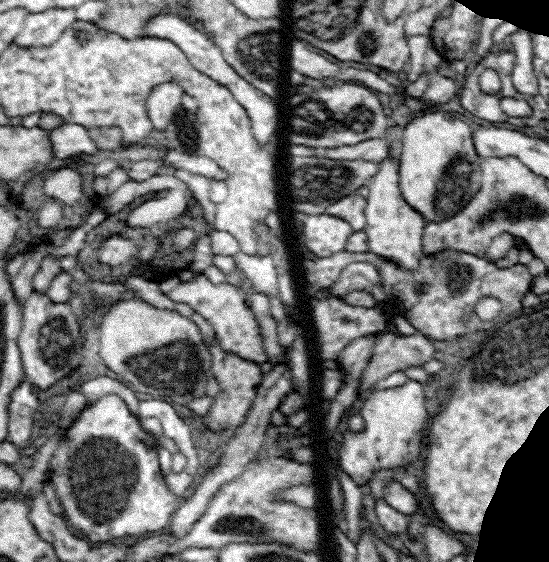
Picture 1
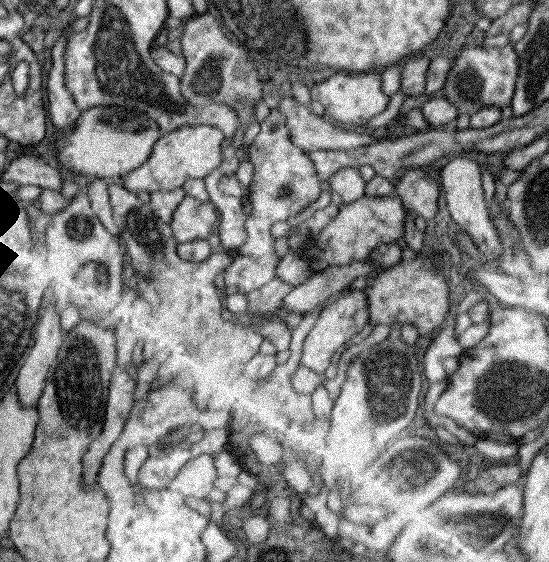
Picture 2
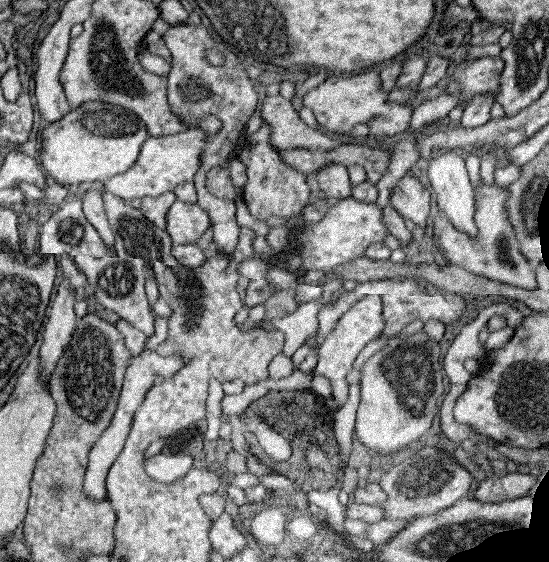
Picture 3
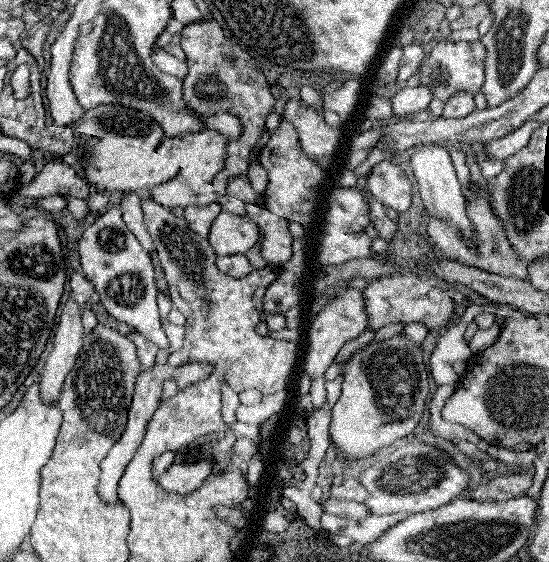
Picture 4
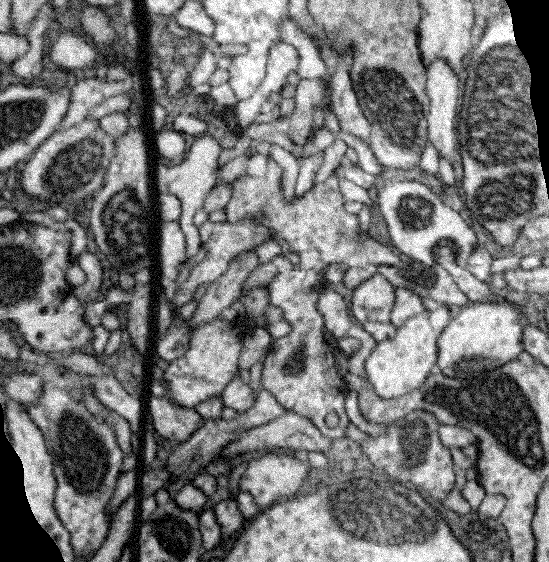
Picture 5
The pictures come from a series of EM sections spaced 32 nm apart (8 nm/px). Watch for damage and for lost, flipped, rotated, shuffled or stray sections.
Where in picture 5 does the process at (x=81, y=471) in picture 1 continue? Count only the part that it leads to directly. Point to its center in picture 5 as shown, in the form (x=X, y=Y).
(x=13, y=277)

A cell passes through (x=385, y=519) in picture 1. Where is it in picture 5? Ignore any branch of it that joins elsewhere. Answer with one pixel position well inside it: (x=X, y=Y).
(x=210, y=537)

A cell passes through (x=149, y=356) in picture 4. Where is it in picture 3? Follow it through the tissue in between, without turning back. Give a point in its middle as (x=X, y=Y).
(x=135, y=342)

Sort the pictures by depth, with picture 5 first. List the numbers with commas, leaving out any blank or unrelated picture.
5, 2, 4, 3, 1

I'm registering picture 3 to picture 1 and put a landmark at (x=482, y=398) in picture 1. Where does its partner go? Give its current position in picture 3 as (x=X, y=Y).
(x=302, y=35)

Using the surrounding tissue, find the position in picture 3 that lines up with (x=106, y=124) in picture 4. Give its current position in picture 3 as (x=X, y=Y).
(x=93, y=124)

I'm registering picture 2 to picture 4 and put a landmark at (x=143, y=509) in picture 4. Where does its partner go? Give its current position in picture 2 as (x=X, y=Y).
(x=120, y=503)

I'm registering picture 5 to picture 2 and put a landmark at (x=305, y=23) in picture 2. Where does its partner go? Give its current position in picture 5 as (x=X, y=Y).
(x=343, y=527)

